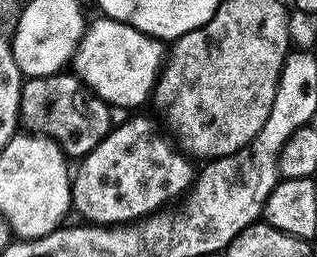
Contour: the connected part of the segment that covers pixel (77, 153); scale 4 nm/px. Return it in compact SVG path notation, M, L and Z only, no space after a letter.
M66 75L29 77L22 85L18 118L27 133L44 134L48 139L55 140L67 157L81 158L89 154L110 132L112 108L91 88L86 87L77 75Z

